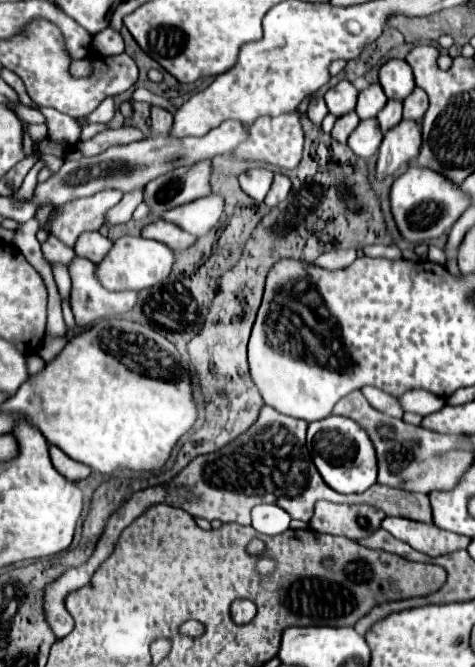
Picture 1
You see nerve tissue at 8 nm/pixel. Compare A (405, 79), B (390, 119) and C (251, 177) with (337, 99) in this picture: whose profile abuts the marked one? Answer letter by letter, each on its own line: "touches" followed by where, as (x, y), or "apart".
A: apart
B: apart
C: apart

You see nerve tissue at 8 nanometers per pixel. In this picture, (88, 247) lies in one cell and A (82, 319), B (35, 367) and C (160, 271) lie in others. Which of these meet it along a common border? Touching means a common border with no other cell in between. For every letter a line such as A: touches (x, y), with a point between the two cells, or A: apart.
A: touches (87, 258)
B: apart
C: touches (107, 253)

